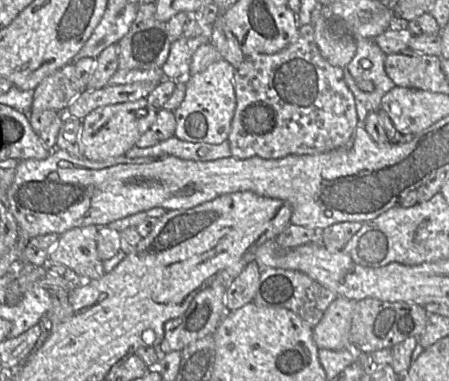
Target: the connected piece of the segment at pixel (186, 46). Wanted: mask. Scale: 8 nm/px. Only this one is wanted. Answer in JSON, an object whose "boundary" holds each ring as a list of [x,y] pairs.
{"boundary":[[[198,35],[193,38],[181,37],[171,42],[168,58],[161,67],[164,78],[182,81],[187,77],[194,52],[207,42],[208,35]]]}

